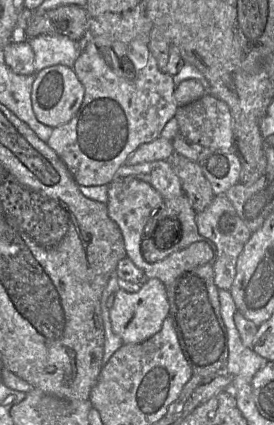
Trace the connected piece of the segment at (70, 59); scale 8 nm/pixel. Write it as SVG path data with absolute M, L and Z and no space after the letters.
M42 35L27 40L35 54L37 72L53 65L64 65L73 68L81 53L82 43L65 36Z

